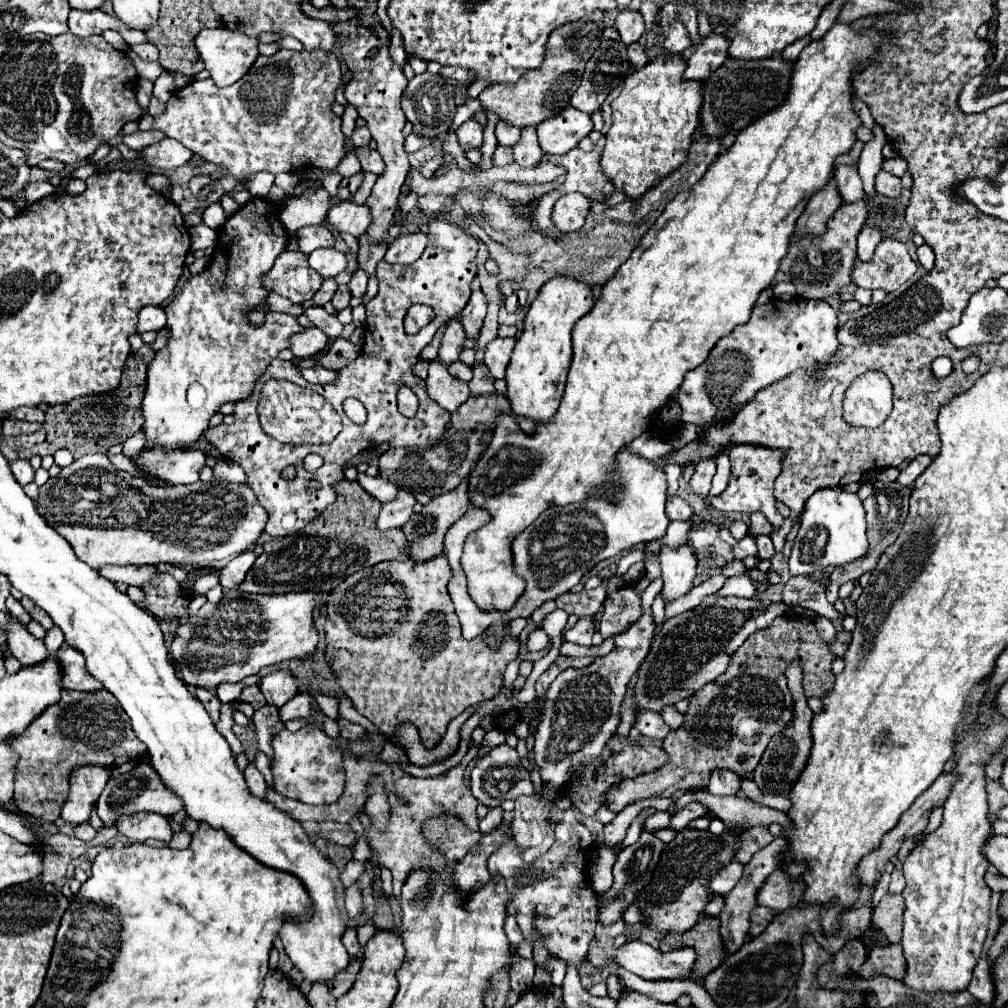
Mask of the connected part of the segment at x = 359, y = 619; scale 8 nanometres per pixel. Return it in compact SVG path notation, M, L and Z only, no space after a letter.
M444 554L428 564L390 560L350 574L326 596L324 654L342 692L352 700L354 708L384 734L394 734L402 722L412 722L426 748L434 748L440 742L452 718L498 694L506 664L520 654L518 638L506 638L498 650L490 650L480 636L470 642L462 638L460 622L446 588L448 576L452 576L452 570Z

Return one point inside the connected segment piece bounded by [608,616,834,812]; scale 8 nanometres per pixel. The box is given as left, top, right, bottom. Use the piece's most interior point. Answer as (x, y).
(729, 723)

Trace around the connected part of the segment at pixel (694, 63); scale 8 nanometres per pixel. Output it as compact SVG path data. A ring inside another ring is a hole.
M712 32L710 36L706 36L696 52L688 58L688 68L684 72L686 80L704 80L708 78L728 56L728 46L730 46L730 38Z

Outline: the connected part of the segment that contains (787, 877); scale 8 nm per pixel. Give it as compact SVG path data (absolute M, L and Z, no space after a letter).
M790 864L786 872L782 868L774 870L756 894L758 906L766 906L776 914L796 906L800 902L800 894L804 892L804 884L800 882L802 872L804 864Z

